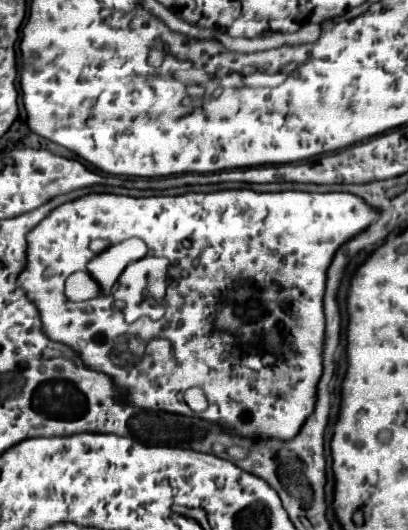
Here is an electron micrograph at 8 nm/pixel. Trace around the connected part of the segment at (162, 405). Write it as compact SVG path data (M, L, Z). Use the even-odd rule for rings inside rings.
M243 188L152 198L88 194L76 202L66 202L64 206L56 208L30 232L28 262L20 274L20 286L40 308L44 332L52 340L76 348L84 364L90 368L110 374L116 384L128 390L126 400L130 404L150 410L176 412L182 416L216 420L240 436L274 436L280 440L290 440L296 436L306 416L312 414L316 402L316 384L322 376L324 272L328 270L336 248L340 248L344 240L350 240L368 228L372 220L376 220L376 212L372 212L364 200L358 200L358 196L352 196L348 192L310 194L288 190L276 194L260 194ZM96 238L108 238L112 242L142 238L152 256L164 256L176 266L178 286L167 288L166 314L160 320L142 316L136 322L126 324L122 312L116 312L112 308L110 296L88 302L70 302L66 298L64 282L72 272L86 270L86 264L92 258L88 244ZM180 270L186 270L188 274L180 278ZM251 297L258 297L257 303L260 305L250 308L248 318L245 315L242 323L242 318L234 317L233 311L246 312L247 309L240 303ZM272 327L280 331L284 340L282 351L277 356L274 356L266 341L258 340ZM192 387L202 388L210 402L210 406L200 414L194 414L182 398L184 392Z

